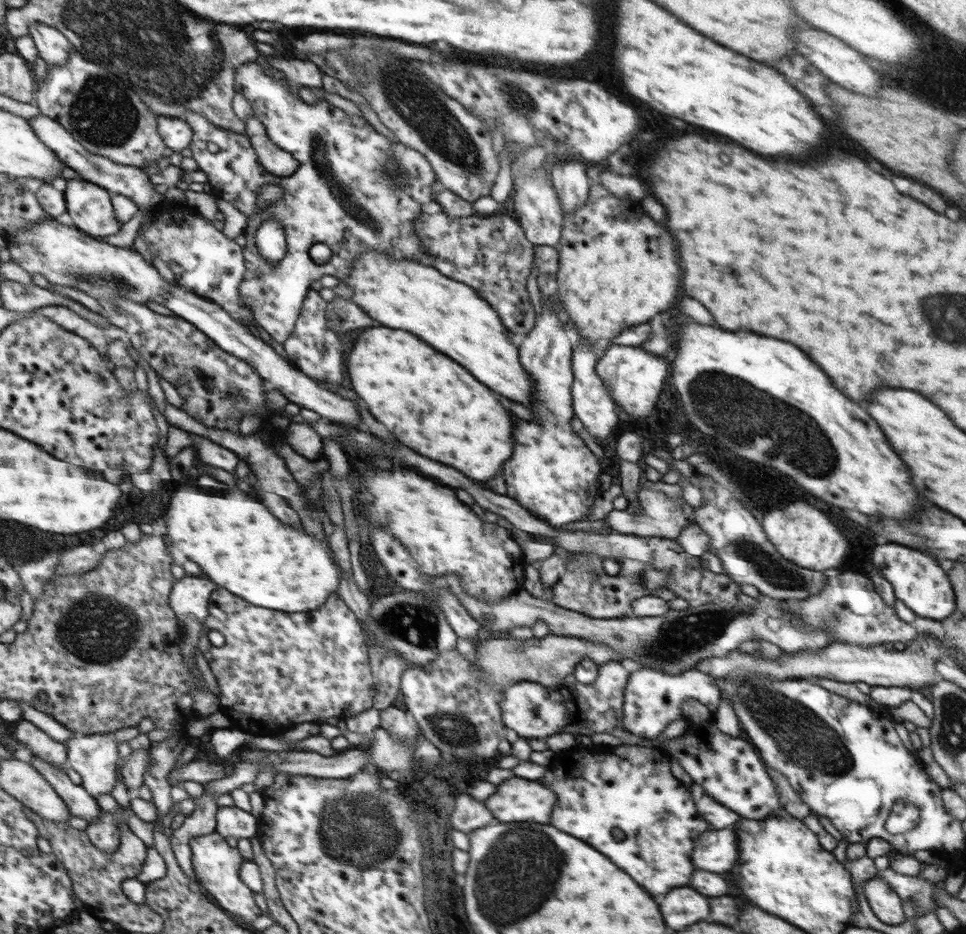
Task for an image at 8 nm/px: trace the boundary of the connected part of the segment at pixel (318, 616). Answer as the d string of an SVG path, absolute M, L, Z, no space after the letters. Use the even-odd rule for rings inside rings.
M226 588L216 590L215 594L212 595L211 604L209 606L210 615L208 615L206 625L204 625L204 629L202 629L202 638L200 639L199 646L205 654L205 658L209 661L213 674L221 689L223 711L232 720L235 728L249 731L255 735L272 737L282 734L305 722L319 723L322 718L334 718L334 716L348 716L348 718L350 718L356 716L356 714L360 714L360 712L364 712L364 710L372 708L372 702L375 702L375 698L372 698L372 696L376 694L375 678L372 678L372 674L370 674L368 650L366 650L366 644L364 644L362 628L360 628L360 624L358 624L358 620L356 620L356 611L347 604L347 600L344 600L339 592L332 595L322 609L303 613L276 612L276 610L270 610L270 608L254 606L254 604L246 602L244 598L236 596L234 592L228 592ZM212 630L218 630L224 634L226 638L225 645L218 647L210 642L210 632L212 632Z

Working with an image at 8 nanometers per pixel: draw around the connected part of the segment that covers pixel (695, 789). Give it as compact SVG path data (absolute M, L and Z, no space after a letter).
M694 783L692 785L692 796L694 803L698 806L699 813L706 818L714 828L728 828L732 824L736 824L740 820L740 816L736 812L728 809L720 802L713 799L710 794L704 791L703 785Z

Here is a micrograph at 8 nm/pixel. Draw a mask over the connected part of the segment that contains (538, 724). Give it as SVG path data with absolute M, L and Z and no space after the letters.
M517 681L504 690L504 693L506 693L502 702L504 724L507 724L508 728L515 730L520 738L544 740L547 736L552 736L552 734L562 733L562 728L570 722L570 720L566 720L564 695L560 694L558 690L548 690L548 688L540 686L540 683L536 681Z

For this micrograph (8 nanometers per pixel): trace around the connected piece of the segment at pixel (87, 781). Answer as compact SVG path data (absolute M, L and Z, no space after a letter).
M77 733L70 739L69 762L83 778L83 785L97 798L100 794L111 794L116 788L118 775L121 774L118 768L120 760L120 742L115 733L100 733L99 735L85 735Z

